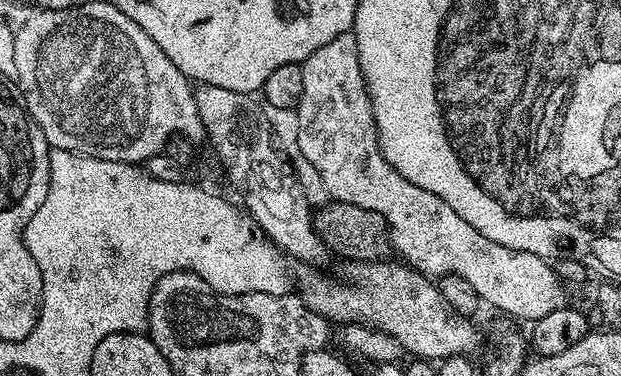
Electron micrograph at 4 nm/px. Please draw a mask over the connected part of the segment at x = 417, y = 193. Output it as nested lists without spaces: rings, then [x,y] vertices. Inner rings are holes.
[[[353,31],[340,34],[332,38],[332,42],[320,46],[320,50],[316,50],[316,54],[302,61],[301,66],[304,70],[304,94],[296,109],[300,118],[298,141],[304,158],[308,158],[308,162],[312,162],[312,166],[316,166],[317,172],[320,173],[320,179],[326,187],[326,196],[330,200],[348,202],[352,206],[364,206],[364,210],[376,210],[376,214],[380,214],[390,227],[393,251],[399,252],[403,256],[399,257],[415,272],[421,272],[422,275],[431,278],[456,274],[472,285],[472,290],[476,290],[483,305],[491,304],[492,307],[515,316],[510,317],[515,321],[533,322],[544,318],[544,314],[552,314],[552,310],[567,307],[567,289],[554,272],[551,261],[536,254],[517,252],[496,242],[488,242],[488,238],[484,238],[480,230],[468,226],[468,222],[464,222],[464,218],[460,218],[460,214],[456,214],[456,210],[452,210],[452,206],[448,206],[444,198],[436,198],[436,194],[408,182],[404,174],[400,174],[387,162],[382,147],[378,145],[374,111],[364,82],[364,74],[360,70],[360,58]]]

